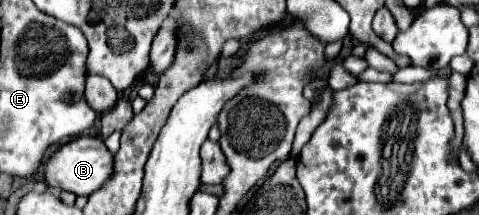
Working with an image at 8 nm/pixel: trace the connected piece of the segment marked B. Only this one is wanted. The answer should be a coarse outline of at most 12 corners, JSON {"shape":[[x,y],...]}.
{"shape":[[75,138],[45,164],[45,184],[85,194],[113,174],[101,138]]}

